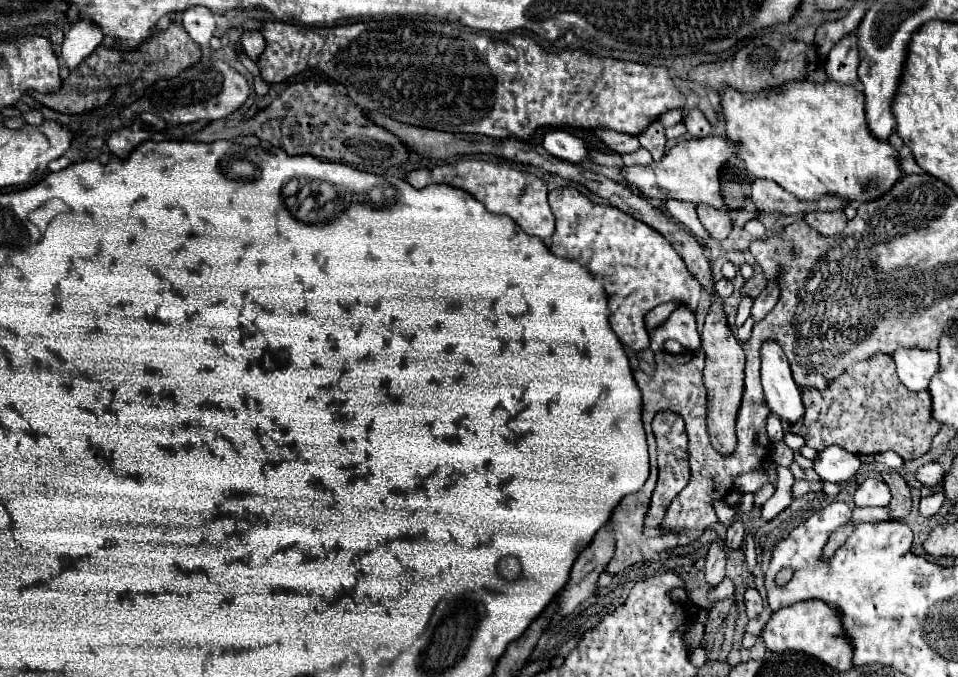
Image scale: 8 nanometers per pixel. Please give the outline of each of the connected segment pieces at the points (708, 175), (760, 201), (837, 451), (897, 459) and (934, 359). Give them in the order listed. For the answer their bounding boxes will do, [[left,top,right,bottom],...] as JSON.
[[621,136,739,210],[751,180,845,214],[813,446,847,484],[877,452,903,470],[893,348,939,392]]

